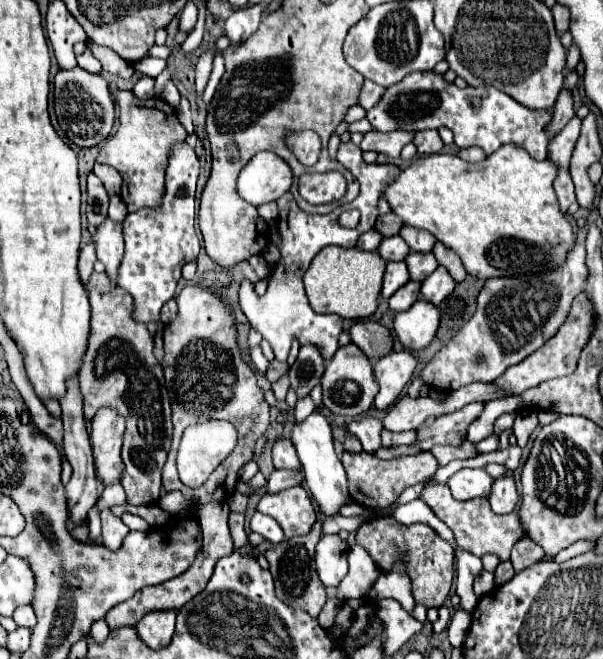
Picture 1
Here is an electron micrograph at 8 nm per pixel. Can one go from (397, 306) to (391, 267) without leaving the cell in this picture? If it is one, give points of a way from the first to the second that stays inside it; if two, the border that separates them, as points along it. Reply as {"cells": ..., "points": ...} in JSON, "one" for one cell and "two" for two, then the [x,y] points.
{"cells":"two","points":[[388,299],[390,299],[394,295],[394,292],[396,292],[396,290],[399,290],[402,286],[404,286],[404,284],[407,284],[411,279]]}

